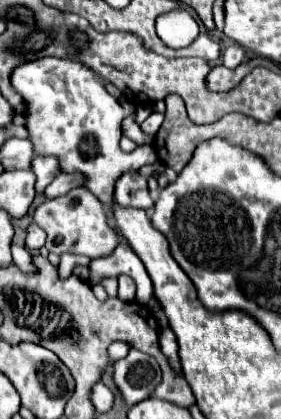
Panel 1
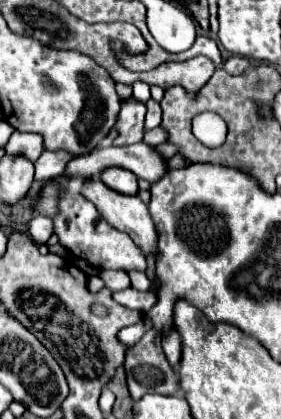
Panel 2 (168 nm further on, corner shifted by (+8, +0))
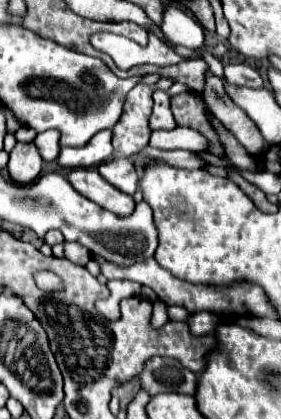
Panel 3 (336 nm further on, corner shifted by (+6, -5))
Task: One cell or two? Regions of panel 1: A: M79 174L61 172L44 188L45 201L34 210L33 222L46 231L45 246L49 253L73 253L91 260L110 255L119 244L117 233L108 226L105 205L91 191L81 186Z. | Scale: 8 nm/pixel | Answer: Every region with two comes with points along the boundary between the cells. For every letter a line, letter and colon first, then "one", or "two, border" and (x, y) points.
A: two, border (80, 186), (75, 186), (59, 196), (45, 200)

